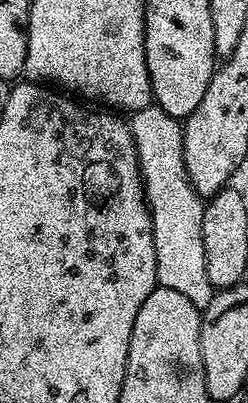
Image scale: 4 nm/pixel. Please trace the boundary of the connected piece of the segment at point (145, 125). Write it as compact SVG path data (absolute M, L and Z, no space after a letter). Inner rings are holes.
M150 105L144 111L135 112L130 119L130 130L132 133L132 143L136 147L136 160L140 162L140 178L144 184L144 198L145 203L148 206L149 215L152 219L152 240L155 245L155 265L156 265L156 278L159 286L170 288L175 292L185 297L188 302L199 311L207 310L212 304L212 296L214 289L209 285L209 279L206 277L205 269L205 250L202 246L202 217L204 216L205 204L201 199L201 196L193 190L191 183L189 182L184 169L184 132L181 124L177 120L173 119L171 115L167 115L164 111L157 109L155 106Z

